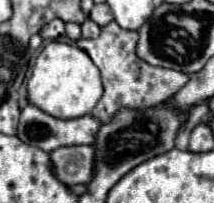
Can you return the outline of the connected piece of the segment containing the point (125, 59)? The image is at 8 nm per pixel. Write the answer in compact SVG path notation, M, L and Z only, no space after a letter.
M111 22L111 24L103 26L99 38L79 40L79 44L77 44L81 50L85 50L91 56L91 60L95 62L95 66L101 72L105 92L103 92L103 98L99 100L99 104L93 110L93 116L101 124L109 124L109 120L113 120L113 116L121 108L141 108L141 110L145 110L145 108L161 106L189 80L189 76L185 76L185 72L145 64L135 54L135 44L137 44L137 32L123 30L117 22Z

